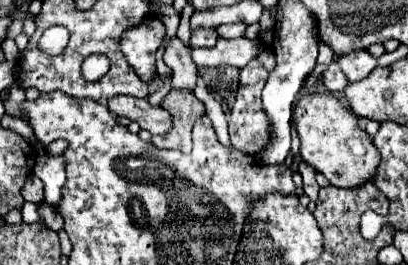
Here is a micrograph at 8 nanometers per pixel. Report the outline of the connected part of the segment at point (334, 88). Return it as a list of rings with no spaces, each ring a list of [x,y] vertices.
[[[333,62],[333,64],[325,70],[325,74],[323,74],[323,84],[325,84],[325,88],[331,90],[331,92],[341,92],[341,90],[347,86],[345,74],[341,72],[341,68],[339,68],[337,62]]]

